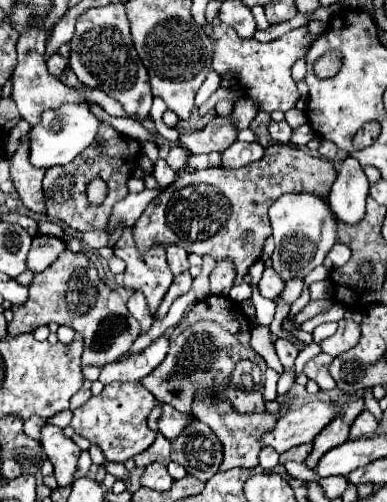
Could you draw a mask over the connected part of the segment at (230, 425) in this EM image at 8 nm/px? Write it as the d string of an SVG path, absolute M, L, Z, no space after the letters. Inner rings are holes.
M221 391L209 393L205 397L195 397L195 405L193 405L193 417L197 417L199 421L207 423L215 435L219 437L223 451L225 451L225 461L221 465L221 469L231 469L231 467L257 467L259 465L259 451L261 451L261 437L269 431L275 429L277 417L271 413L261 413L261 415L241 415L231 411L231 405L227 405L225 399L219 399Z

